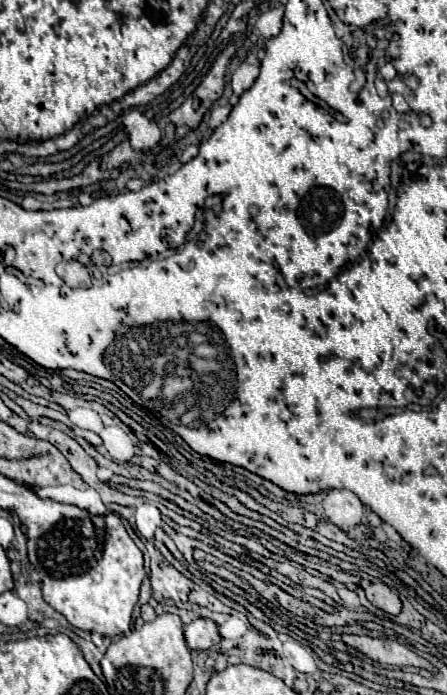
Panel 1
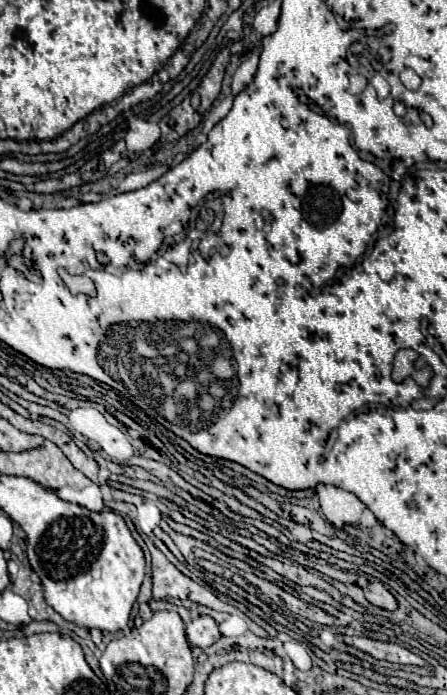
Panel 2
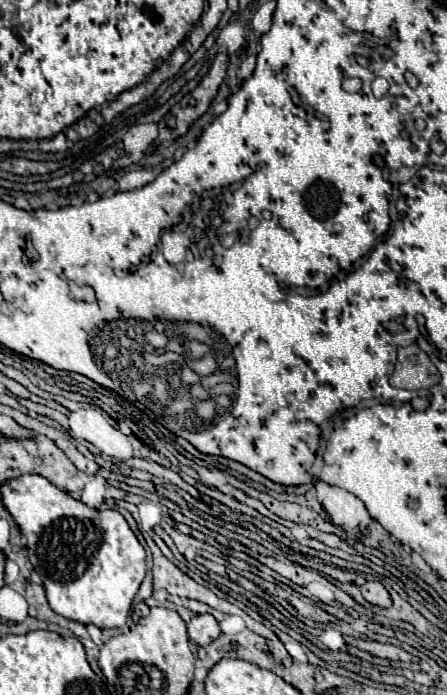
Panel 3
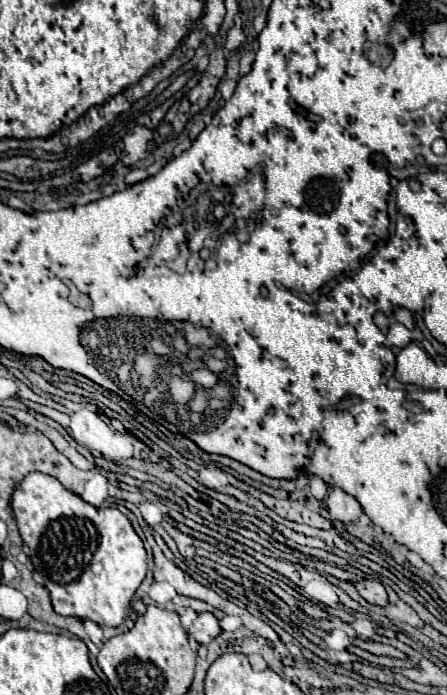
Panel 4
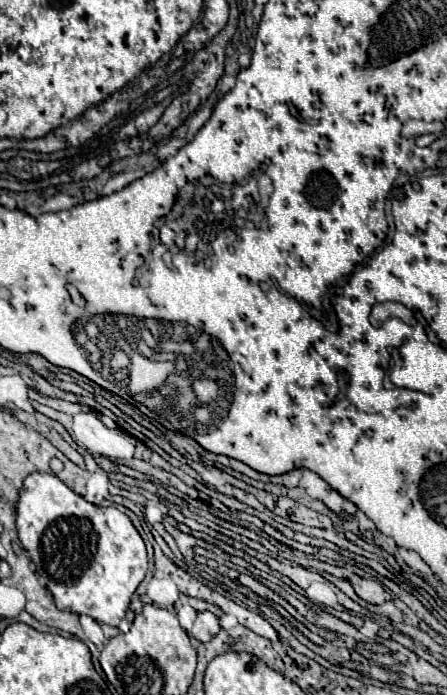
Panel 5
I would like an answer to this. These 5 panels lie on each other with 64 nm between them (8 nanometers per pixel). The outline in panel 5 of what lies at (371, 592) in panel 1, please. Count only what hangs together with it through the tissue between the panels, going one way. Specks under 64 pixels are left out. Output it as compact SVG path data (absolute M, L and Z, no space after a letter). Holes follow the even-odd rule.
M352 574L348 578L348 582L352 584L354 592L366 600L368 604L384 604L386 600L386 592L384 592L384 586L376 580L376 578L360 578L356 574Z

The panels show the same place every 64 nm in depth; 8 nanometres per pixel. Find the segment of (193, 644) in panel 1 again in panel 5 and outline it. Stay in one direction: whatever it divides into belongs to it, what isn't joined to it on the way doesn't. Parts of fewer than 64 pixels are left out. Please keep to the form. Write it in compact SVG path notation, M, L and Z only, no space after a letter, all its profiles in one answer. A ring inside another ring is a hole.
M200 612L190 630L190 634L200 642L208 642L210 638L216 636L216 632L220 632L220 624L212 612Z

